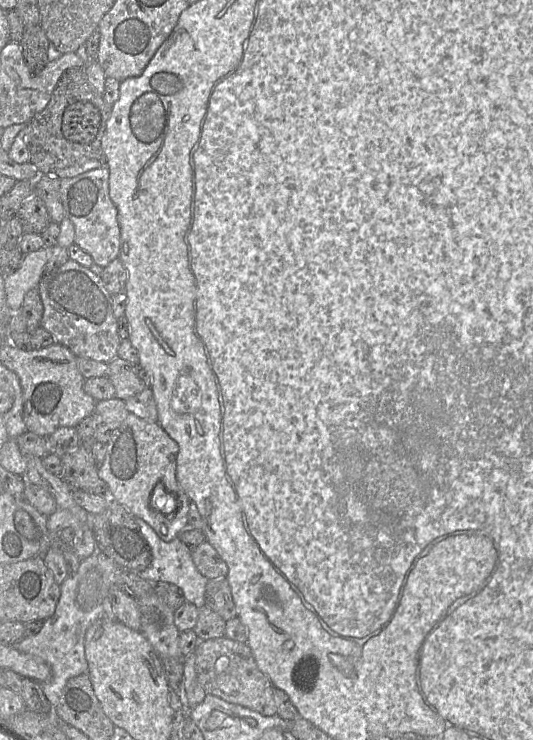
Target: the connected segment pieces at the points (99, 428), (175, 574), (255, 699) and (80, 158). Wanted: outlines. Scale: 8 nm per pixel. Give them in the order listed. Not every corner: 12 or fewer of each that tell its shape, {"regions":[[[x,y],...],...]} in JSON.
{"regions":[[[118,397],[97,401],[96,440],[107,443],[129,413]],[[136,517],[152,555],[137,573],[178,586],[187,602],[205,606],[208,579],[179,538],[160,539]],[[199,641],[207,694],[275,716],[274,685],[246,642]],[[85,67],[27,124],[30,163],[66,179],[106,166],[112,107]]]}

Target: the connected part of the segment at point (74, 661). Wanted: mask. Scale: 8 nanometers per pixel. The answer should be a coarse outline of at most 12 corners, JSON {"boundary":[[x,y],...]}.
{"boundary":[[99,550],[60,584],[54,614],[13,645],[50,667],[58,704],[88,673],[86,631],[103,617],[117,567]]}

